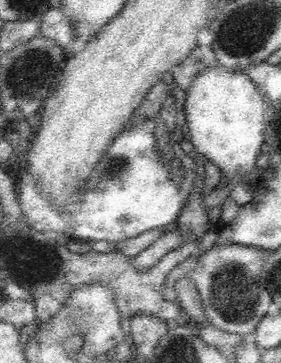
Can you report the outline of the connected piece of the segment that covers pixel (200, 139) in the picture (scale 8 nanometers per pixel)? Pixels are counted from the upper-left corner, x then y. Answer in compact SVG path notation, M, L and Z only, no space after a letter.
M216 64L196 76L188 88L184 114L193 148L216 165L228 182L246 180L265 148L265 100L257 86L243 71Z

